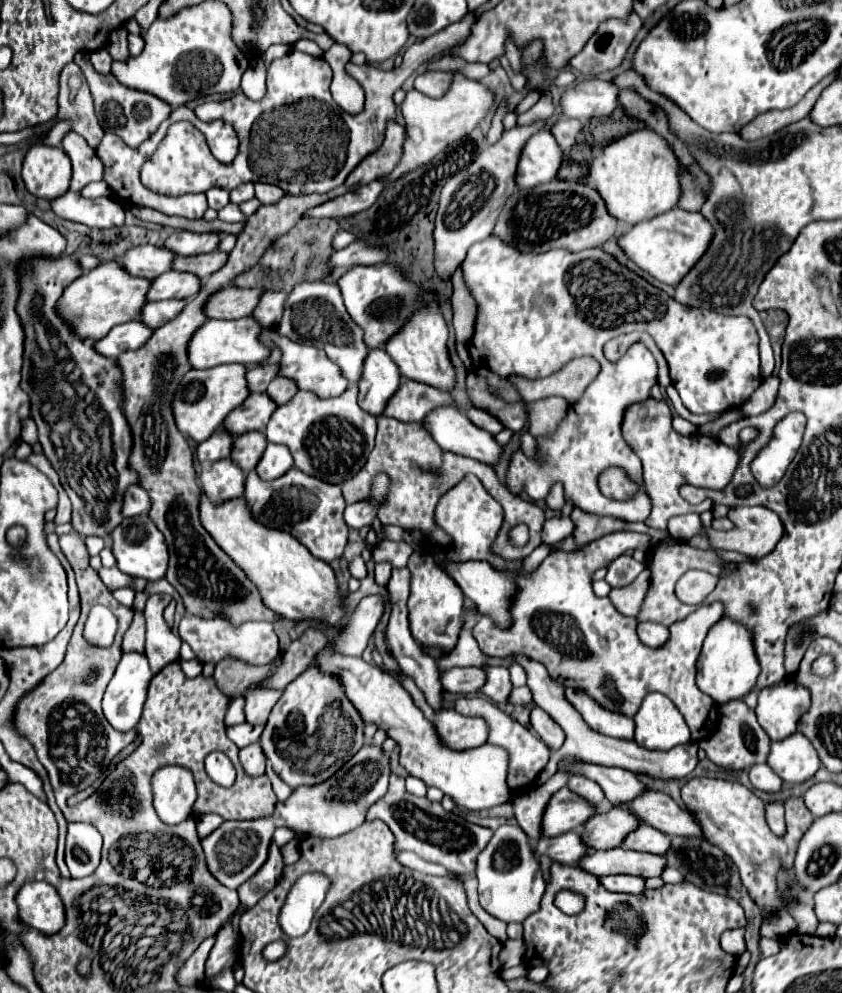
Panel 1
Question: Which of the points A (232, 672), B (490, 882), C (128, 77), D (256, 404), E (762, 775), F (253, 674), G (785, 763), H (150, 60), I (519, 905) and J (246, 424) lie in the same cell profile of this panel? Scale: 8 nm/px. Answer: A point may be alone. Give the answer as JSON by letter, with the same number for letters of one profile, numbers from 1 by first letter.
{"A":1,"B":2,"C":3,"D":4,"E":5,"F":1,"G":6,"H":3,"I":2,"J":4}

